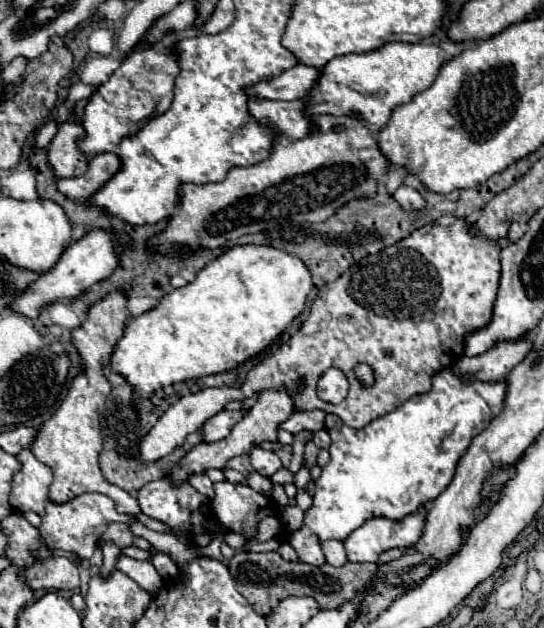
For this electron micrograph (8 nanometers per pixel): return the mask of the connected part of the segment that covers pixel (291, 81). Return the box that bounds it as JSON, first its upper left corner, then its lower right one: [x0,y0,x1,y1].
[244,64,320,100]

